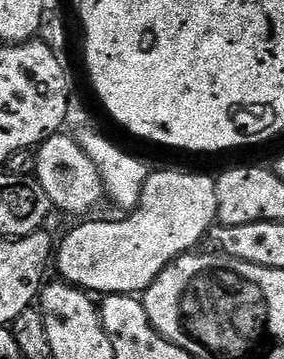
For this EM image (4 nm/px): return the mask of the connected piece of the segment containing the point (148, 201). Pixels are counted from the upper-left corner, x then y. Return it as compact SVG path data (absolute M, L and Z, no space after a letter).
M152 170L135 210L117 221L91 219L73 228L55 251L55 267L64 282L98 295L141 295L173 260L188 254L218 220L215 179L191 171Z

